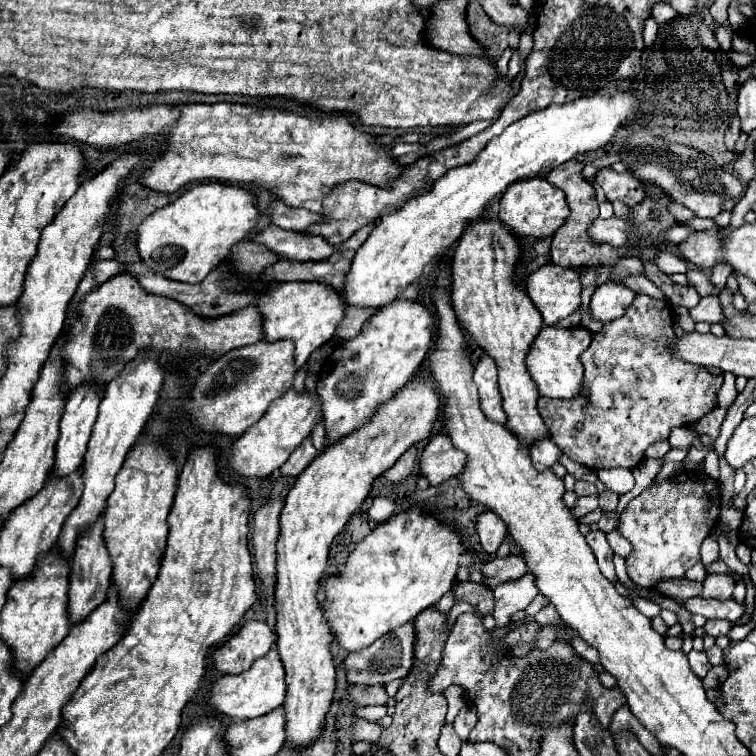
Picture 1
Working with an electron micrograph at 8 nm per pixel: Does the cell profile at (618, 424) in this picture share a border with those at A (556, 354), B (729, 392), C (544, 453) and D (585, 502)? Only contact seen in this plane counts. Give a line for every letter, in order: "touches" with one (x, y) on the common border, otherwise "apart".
A: touches (582, 387)
B: touches (718, 389)
C: touches (556, 444)
D: apart

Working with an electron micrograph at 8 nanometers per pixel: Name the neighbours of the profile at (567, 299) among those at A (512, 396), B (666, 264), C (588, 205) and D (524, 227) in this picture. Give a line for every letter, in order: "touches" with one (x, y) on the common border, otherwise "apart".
A: touches (534, 305)
B: apart
C: touches (561, 266)
D: apart

